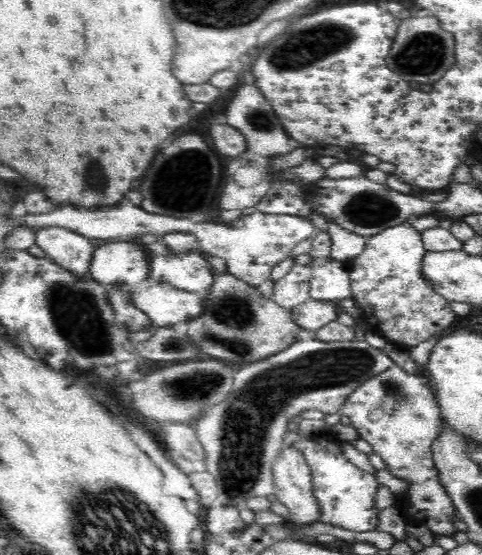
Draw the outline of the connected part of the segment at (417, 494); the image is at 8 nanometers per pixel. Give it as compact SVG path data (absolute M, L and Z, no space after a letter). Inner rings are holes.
M394 364L388 370L372 376L366 382L356 387L356 390L348 396L348 400L340 406L340 415L351 418L351 425L357 430L360 438L372 445L375 454L382 457L387 469L396 478L407 482L407 498L398 502L397 506L405 525L422 525L435 537L452 537L457 529L454 527L456 520L461 520L457 514L454 503L438 481L438 467L432 459L432 442L442 434L446 427L443 420L439 404L435 400L435 391L432 382L424 372L408 373L403 368Z

